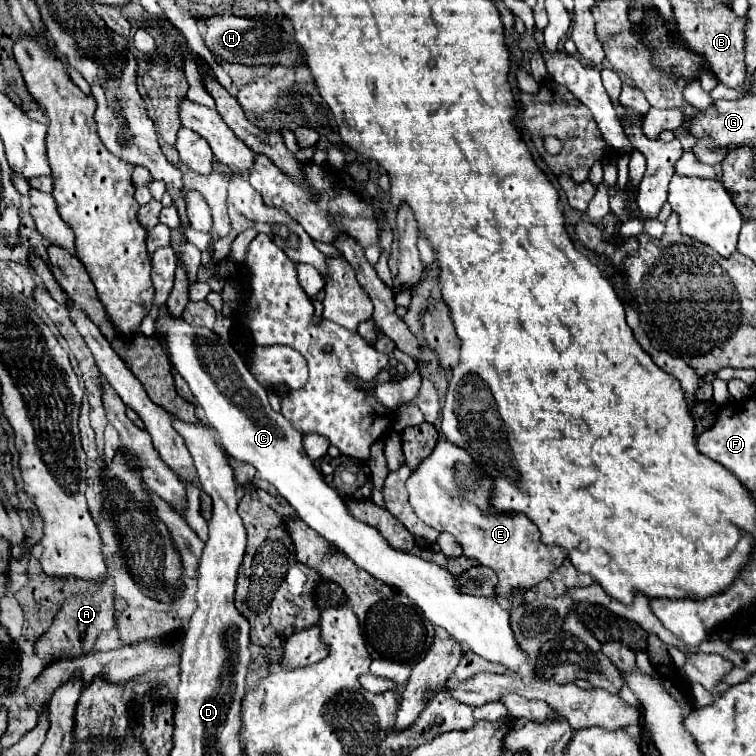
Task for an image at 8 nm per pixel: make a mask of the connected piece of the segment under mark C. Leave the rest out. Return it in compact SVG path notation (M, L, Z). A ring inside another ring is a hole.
M162 308L156 320L158 338L164 342L170 362L188 382L194 398L204 408L206 424L214 426L220 444L232 458L250 462L258 470L258 476L270 482L310 528L374 578L404 592L434 626L444 628L454 640L464 642L474 654L520 672L524 680L536 680L530 658L518 648L516 638L512 638L510 614L498 604L498 600L462 592L446 568L392 548L374 526L356 520L348 512L344 498L326 484L322 472L306 456L302 434L296 432L282 414L272 410L266 388L250 374L242 356L232 348L228 336L220 336L210 328L184 324L182 318L168 318L166 312L168 310Z

